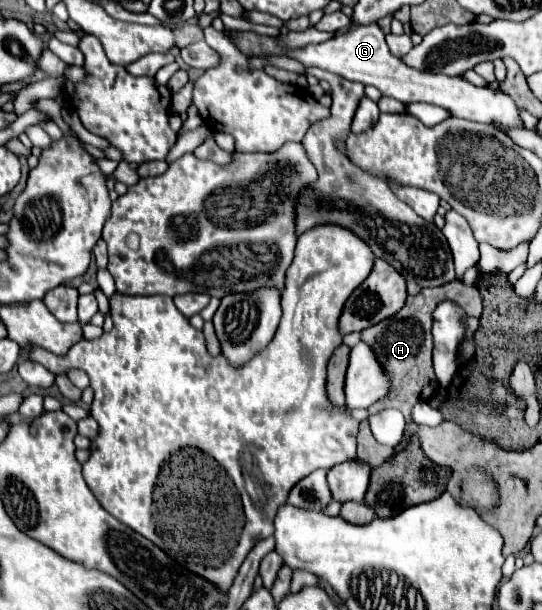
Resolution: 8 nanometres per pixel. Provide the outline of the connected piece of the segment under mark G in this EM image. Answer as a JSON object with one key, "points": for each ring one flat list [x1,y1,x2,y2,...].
{"points":[[377,23,357,26,342,35,336,35,330,41,324,41,318,45,306,45,286,55,298,59,304,67,310,67,310,65,322,67,326,71,346,77,348,81,358,81,362,85,374,85,376,89,380,89,382,95,394,97,402,103,414,103,414,101,432,103,432,105,446,109,452,117,498,125,502,129,522,129,524,127,520,109,516,107,510,95,506,95,498,87,496,89,476,87,462,75,444,75,444,73,434,73,426,69,420,71,420,69,406,65,404,61,400,61,400,57,390,53,386,45,385,34]]}

